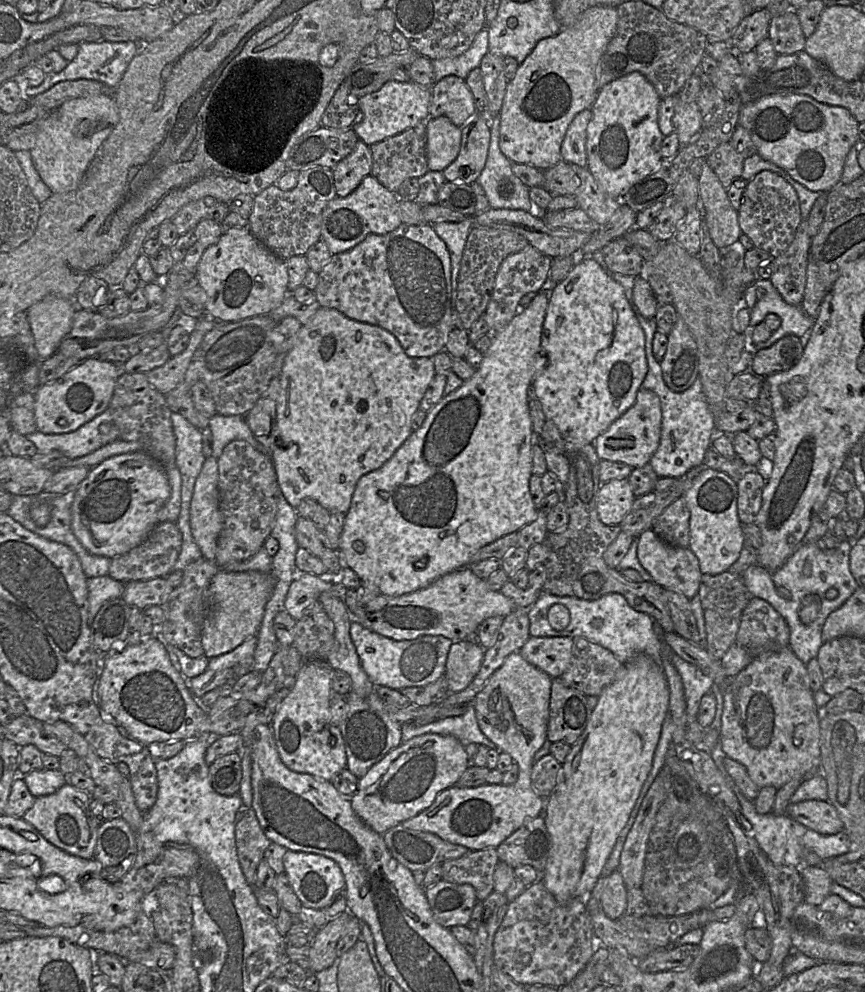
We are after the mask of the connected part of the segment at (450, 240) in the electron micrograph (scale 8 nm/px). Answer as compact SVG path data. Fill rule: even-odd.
M467 216L467 219L458 223L438 222L432 224L432 226L436 234L445 242L450 253L451 294L453 295L453 309L455 309L460 263L468 235L472 228L476 226L474 216Z

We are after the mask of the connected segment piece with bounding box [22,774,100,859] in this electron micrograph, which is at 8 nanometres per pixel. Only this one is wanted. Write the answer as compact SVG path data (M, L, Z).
M70 774L65 775L66 782L56 792L35 798L33 806L25 812L23 819L31 824L48 842L61 850L84 859L92 859L95 854L97 832L100 822L90 811L91 794L81 791L69 783Z

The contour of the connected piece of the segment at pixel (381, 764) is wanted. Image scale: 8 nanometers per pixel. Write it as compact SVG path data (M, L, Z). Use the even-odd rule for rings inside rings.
M428 733L401 743L359 778L356 793L350 798L354 812L375 832L383 834L428 808L443 790L456 784L470 765L465 746L454 736Z

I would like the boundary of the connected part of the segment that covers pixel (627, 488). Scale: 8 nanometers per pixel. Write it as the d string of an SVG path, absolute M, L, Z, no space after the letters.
M628 478L602 483L597 496L599 520L605 525L620 525L635 499Z

